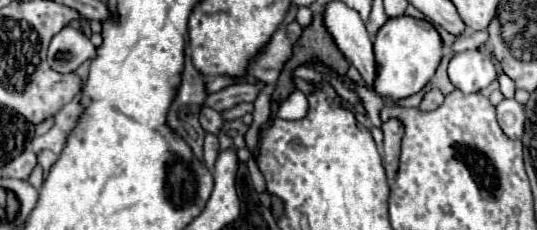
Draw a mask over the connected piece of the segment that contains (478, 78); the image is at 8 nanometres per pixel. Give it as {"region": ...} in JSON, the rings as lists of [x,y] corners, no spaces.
{"region":[[[464,50],[450,60],[448,76],[458,90],[470,94],[490,86],[496,80],[496,68],[484,52]]]}

